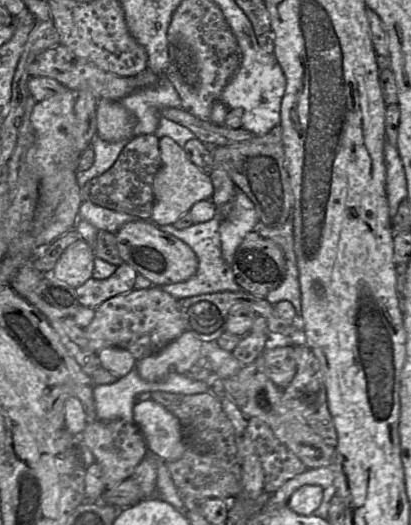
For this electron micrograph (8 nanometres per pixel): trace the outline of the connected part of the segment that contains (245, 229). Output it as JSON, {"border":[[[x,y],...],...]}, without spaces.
{"border":[[[237,187],[233,208],[220,225],[222,256],[227,264],[232,265],[237,248],[247,233],[255,230],[258,224],[253,202]]]}

